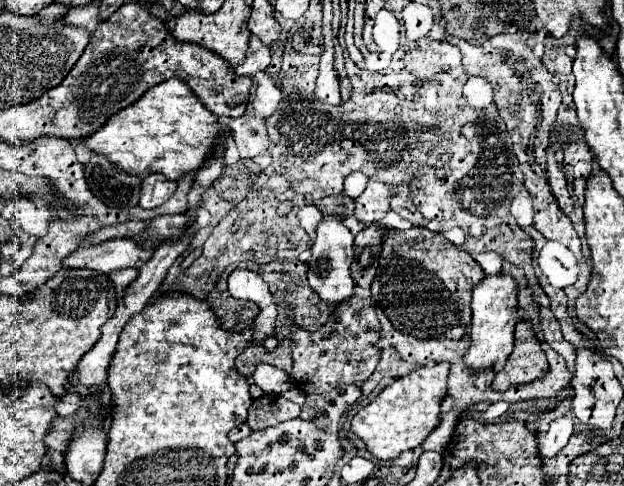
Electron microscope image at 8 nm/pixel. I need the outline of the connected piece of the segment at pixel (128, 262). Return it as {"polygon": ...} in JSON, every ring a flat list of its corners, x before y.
{"polygon":[[130,238,108,240,64,258,64,268,90,268,102,274,110,274,120,268,140,268,150,260,152,252,152,248,144,250]]}

